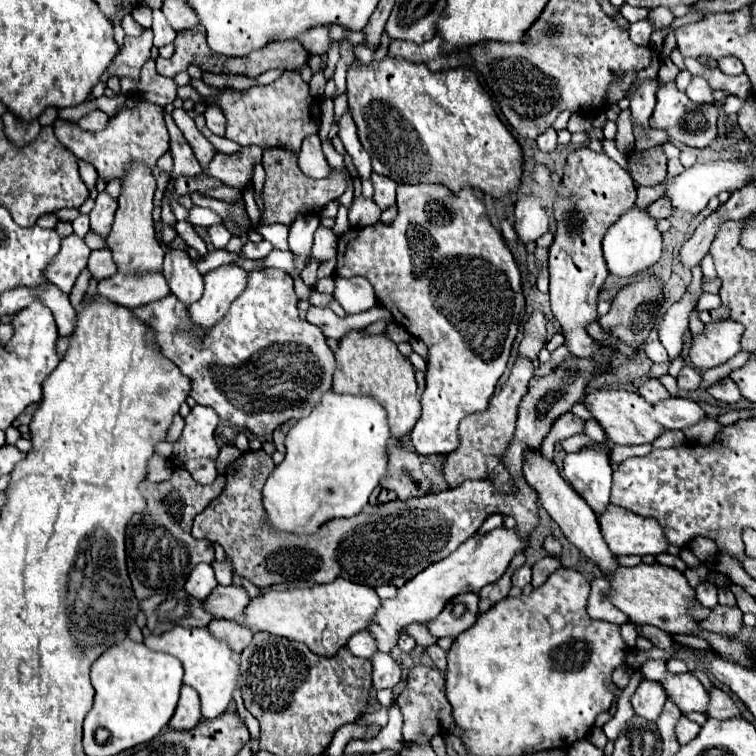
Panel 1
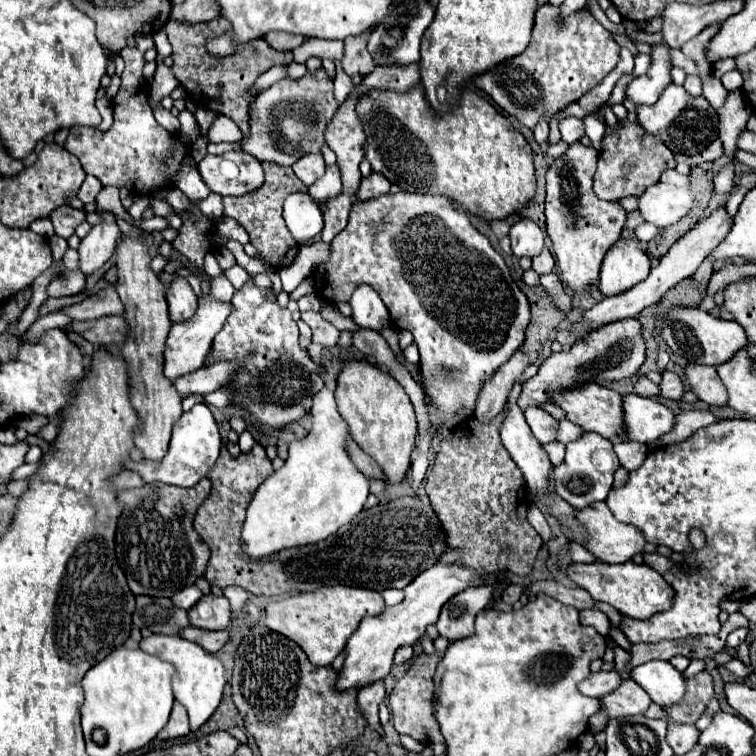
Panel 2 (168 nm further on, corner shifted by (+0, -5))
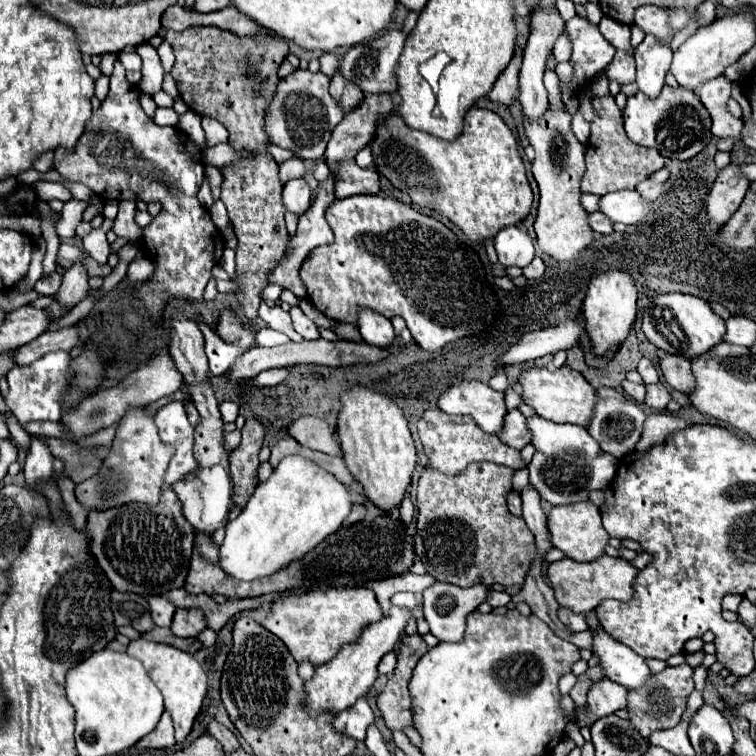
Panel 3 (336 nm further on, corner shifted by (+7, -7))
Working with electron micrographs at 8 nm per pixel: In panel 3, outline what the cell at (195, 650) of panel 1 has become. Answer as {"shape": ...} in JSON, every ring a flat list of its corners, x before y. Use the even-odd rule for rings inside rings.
{"shape":[[143,637,137,641,131,641,127,647,127,653,131,657,139,659,147,667,151,679,155,681,155,685,161,689,161,693,165,697,165,711,169,711,173,717,175,741,177,743,185,741,185,737,189,735,189,731,193,727,197,713,201,711,203,699,207,695,207,673,205,673,203,665,193,655,189,655,189,653,185,653,173,645,147,641]]}

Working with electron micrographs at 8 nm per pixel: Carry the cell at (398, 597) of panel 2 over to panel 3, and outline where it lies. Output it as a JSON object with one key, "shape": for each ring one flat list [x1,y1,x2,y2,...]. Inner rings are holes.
{"shape":[[397,593,397,595,393,595,391,603,393,603,393,605,403,605,403,607,411,607,411,609,413,609,413,607,419,603,419,599,417,599,417,595,413,595,413,593]]}

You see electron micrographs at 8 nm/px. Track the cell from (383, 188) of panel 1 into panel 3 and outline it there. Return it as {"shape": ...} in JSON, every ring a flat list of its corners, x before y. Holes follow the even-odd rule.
{"shape":[[355,161,343,163,343,167,339,167,339,187,335,187,337,199,377,193,379,193,379,173,373,167,361,169,357,167]]}

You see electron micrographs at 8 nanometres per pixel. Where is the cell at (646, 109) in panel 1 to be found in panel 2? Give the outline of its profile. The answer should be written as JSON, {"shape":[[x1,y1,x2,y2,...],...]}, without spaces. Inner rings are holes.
{"shape":[[654,43,650,51,650,67,642,77,636,77,630,85,626,95,636,105,654,105,662,95,662,89,672,83,670,77,672,61,666,43]]}

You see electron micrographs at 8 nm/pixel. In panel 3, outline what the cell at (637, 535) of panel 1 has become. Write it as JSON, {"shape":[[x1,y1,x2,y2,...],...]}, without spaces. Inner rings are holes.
{"shape":[[589,499,583,503,553,507,551,513,547,515,547,525,553,537,553,545,561,549,569,559,575,559,575,561,583,561,583,563,595,561,605,553,605,547,609,545,609,533,601,523,601,511]]}

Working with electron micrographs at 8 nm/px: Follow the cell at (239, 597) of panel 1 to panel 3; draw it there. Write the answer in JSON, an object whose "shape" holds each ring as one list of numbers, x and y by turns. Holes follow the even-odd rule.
{"shape":[[177,609,171,631,177,637,197,637,207,627,203,609]]}

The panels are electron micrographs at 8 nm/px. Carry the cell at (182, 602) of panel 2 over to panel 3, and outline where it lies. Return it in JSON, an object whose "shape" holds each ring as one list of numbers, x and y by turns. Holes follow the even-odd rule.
{"shape":[[153,595,153,597,149,597,149,609,151,609,151,617,153,617,155,625,169,627,171,621,173,621,173,615,175,615,177,607,167,597]]}

